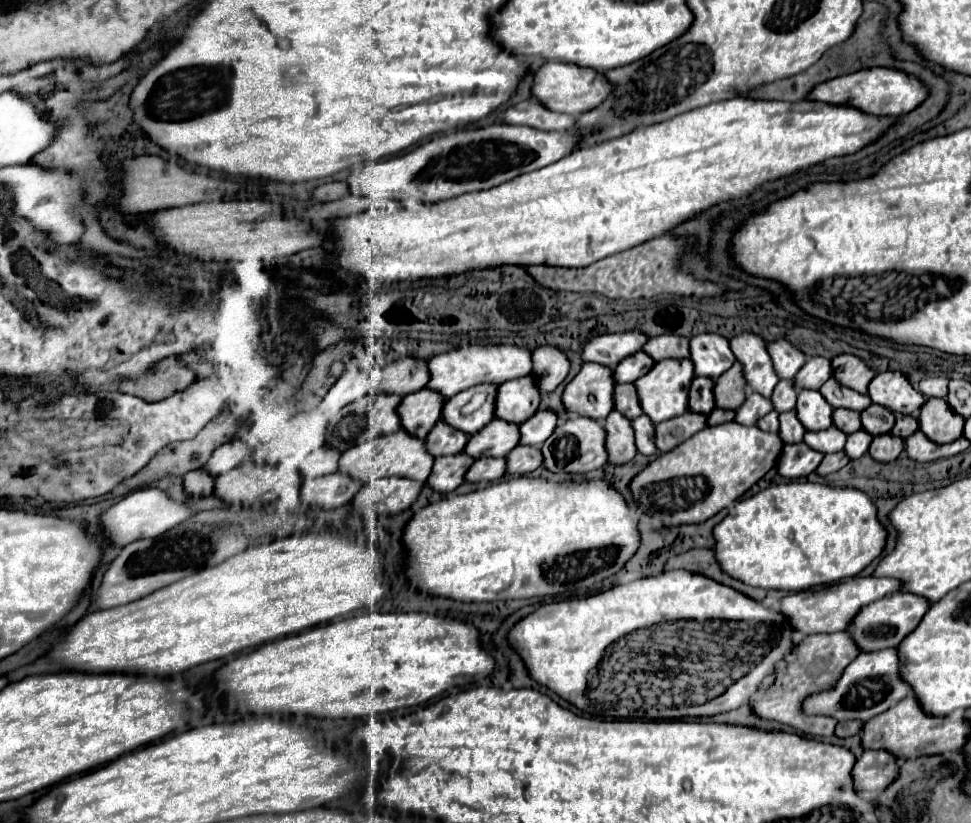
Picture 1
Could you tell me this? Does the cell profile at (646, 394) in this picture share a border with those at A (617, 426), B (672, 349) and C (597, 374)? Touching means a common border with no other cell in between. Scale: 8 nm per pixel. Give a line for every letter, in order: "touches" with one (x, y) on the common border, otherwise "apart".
A: apart
B: touches (673, 357)
C: apart

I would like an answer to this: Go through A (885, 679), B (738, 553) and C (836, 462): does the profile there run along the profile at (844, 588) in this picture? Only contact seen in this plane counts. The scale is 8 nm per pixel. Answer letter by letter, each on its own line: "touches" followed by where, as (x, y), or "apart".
A: apart
B: touches (822, 585)
C: apart

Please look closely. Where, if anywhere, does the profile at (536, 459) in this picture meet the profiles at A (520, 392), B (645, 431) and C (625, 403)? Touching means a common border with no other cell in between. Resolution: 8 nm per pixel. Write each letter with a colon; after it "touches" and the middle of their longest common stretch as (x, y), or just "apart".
A: apart
B: apart
C: apart

